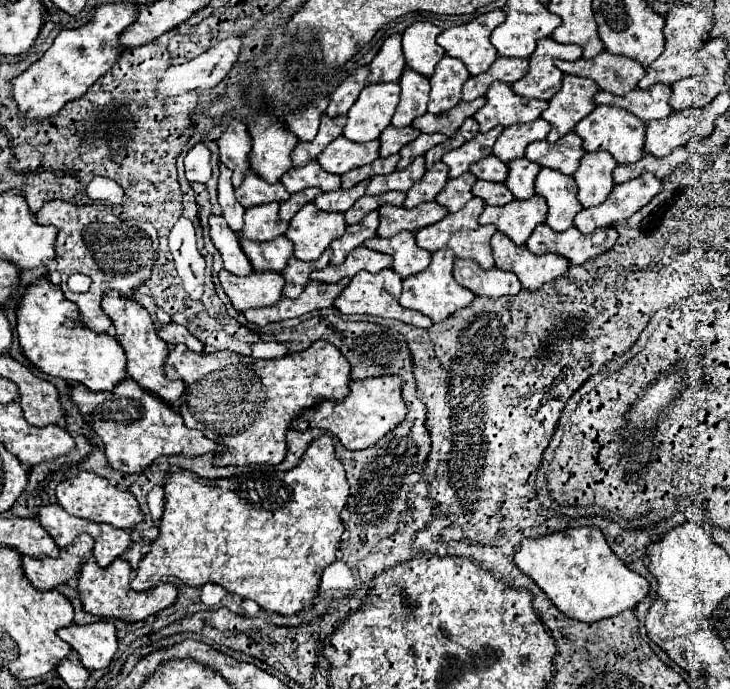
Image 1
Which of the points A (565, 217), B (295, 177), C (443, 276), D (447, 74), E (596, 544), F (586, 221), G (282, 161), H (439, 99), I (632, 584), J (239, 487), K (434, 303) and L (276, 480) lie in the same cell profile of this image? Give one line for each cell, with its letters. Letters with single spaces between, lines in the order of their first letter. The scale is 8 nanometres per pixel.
A
B
C K
D H
E I
F
G
J L

